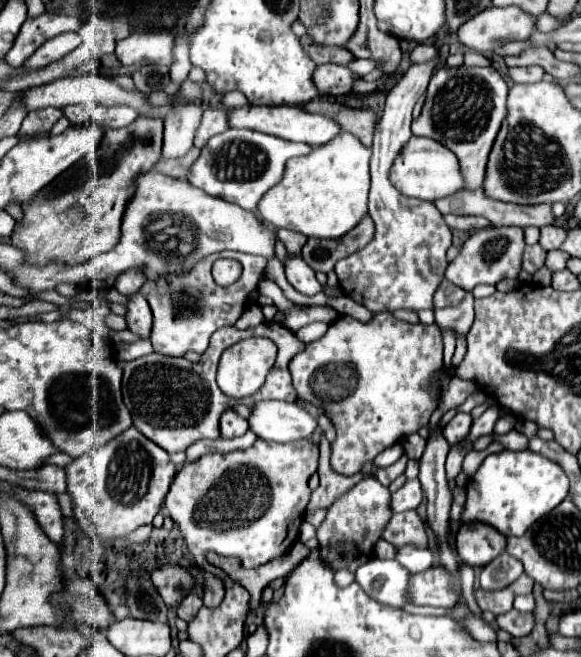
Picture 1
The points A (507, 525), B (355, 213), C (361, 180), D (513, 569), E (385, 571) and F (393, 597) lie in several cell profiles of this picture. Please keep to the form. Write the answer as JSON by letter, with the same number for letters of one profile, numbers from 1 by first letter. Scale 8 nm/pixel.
{"A":1,"B":2,"C":2,"D":3,"E":4,"F":4}

